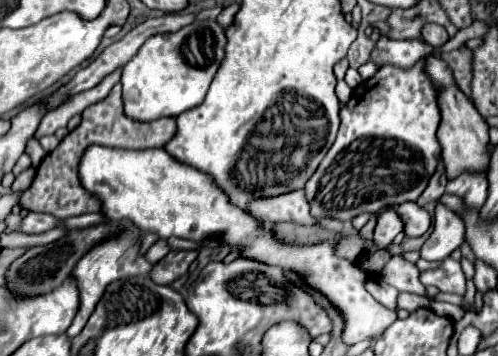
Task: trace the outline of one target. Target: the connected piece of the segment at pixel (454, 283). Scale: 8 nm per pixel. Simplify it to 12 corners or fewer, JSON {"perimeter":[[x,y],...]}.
{"perimeter":[[446,258],[420,274],[420,282],[440,292],[464,294],[466,276],[458,262]]}

